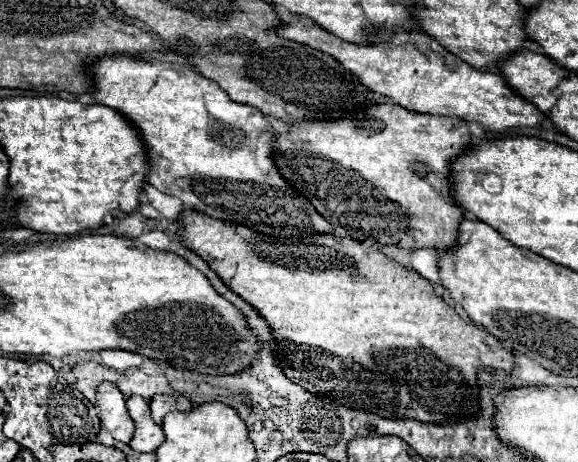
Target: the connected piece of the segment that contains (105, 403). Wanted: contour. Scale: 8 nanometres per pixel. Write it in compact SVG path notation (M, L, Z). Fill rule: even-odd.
M101 383L97 387L97 407L101 427L107 429L115 441L129 443L135 425L131 425L131 417L125 409L125 397L113 383Z

